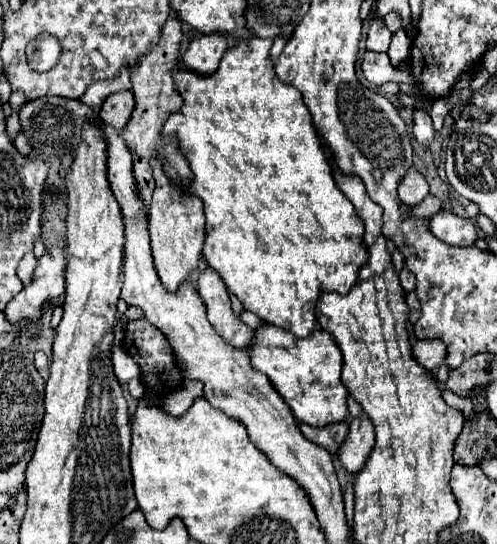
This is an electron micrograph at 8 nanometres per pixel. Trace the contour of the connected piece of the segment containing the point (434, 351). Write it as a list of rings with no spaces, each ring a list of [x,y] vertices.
[[[437,339],[429,341],[417,341],[413,345],[413,357],[417,359],[417,363],[425,369],[435,369],[437,365],[445,363],[445,343],[439,343]]]

